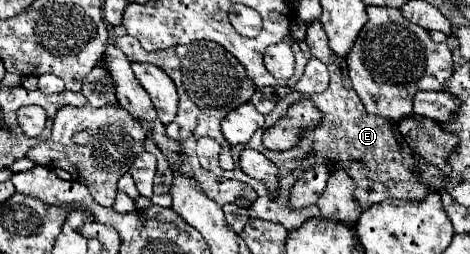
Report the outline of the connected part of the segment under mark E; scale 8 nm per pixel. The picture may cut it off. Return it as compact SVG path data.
M313 20L307 28L307 36L305 42L311 50L313 56L317 56L327 68L329 68L329 88L323 94L313 94L307 96L311 98L317 108L323 112L323 124L321 128L315 128L313 132L307 132L301 142L291 148L291 152L269 152L263 148L261 144L261 136L263 130L257 130L253 134L253 138L245 144L245 148L255 148L257 152L265 154L277 168L279 168L279 198L277 200L269 200L267 198L267 190L261 182L249 178L247 174L241 172L239 162L235 162L235 168L231 172L223 172L221 166L217 164L217 142L213 138L200 138L197 141L196 154L199 162L205 170L211 170L217 176L225 176L225 178L235 178L241 182L247 182L255 188L257 192L257 200L253 202L253 206L247 208L249 218L261 218L261 220L269 220L269 222L279 222L283 224L289 232L295 228L301 228L303 222L307 222L309 218L323 218L323 214L319 212L317 206L309 206L309 208L289 208L289 190L295 184L295 176L287 176L293 172L307 172L313 166L329 166L329 172L339 170L339 166L345 166L343 170L347 170L347 174L353 178L355 182L355 190L353 190L353 198L357 202L357 206L361 210L383 202L387 198L397 198L397 200L407 200L407 202L419 202L425 196L429 196L433 190L429 190L427 184L423 184L417 176L417 166L411 154L411 148L405 144L405 140L401 140L401 134L397 132L397 124L393 124L391 120L383 120L381 116L371 116L365 112L363 102L359 100L357 92L351 86L349 80L349 72L347 72L347 62L337 60L337 56L333 56L333 52L329 52L327 48L327 36L321 30L321 22Z

